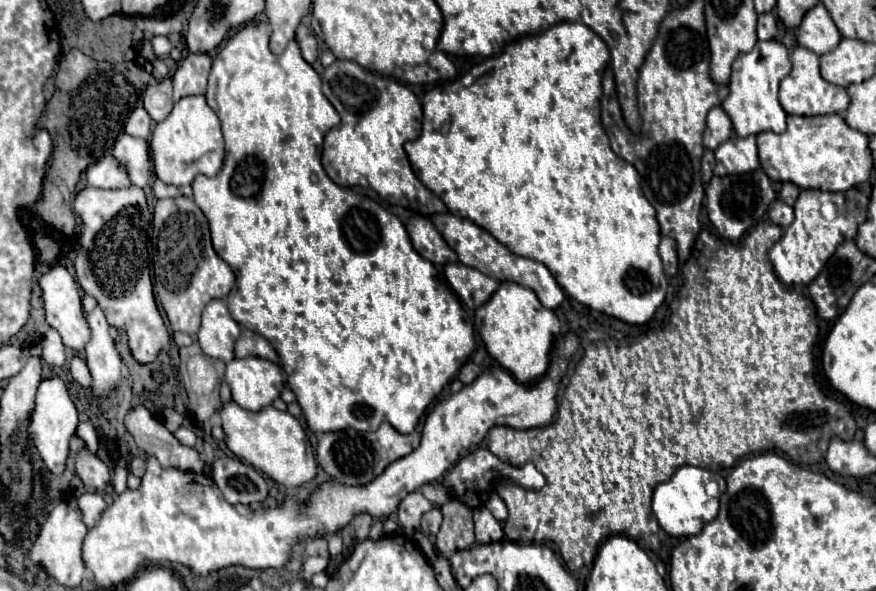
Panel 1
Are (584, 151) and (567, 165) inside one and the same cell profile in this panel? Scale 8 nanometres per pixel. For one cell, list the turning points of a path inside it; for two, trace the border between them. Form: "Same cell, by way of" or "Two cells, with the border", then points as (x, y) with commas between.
Same cell, by way of (571, 152), (569, 164)

